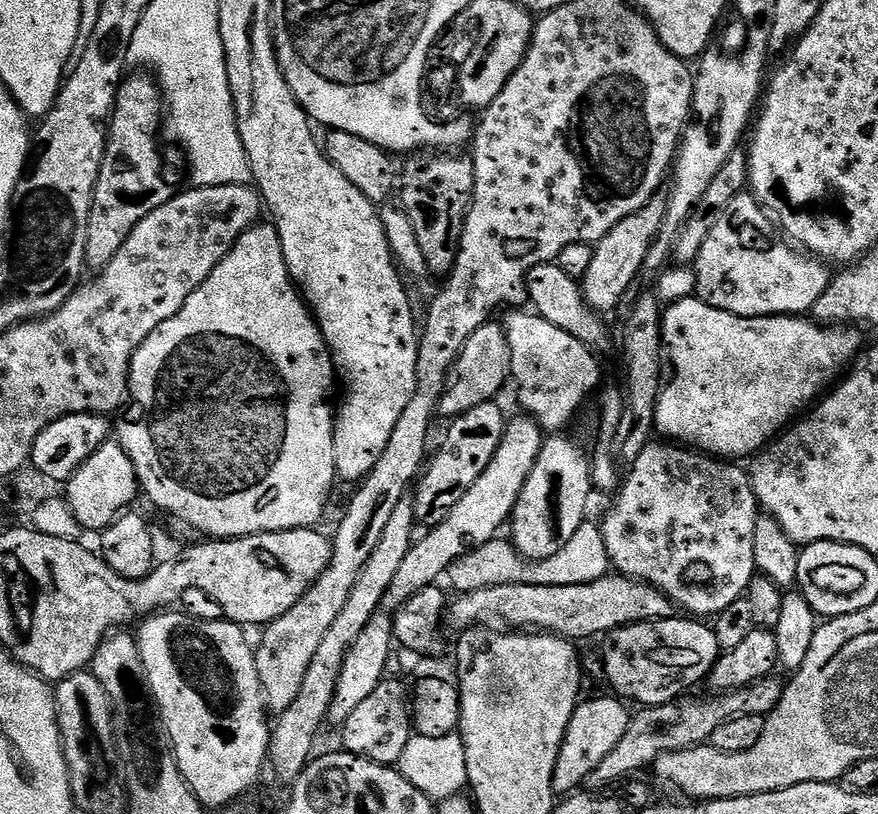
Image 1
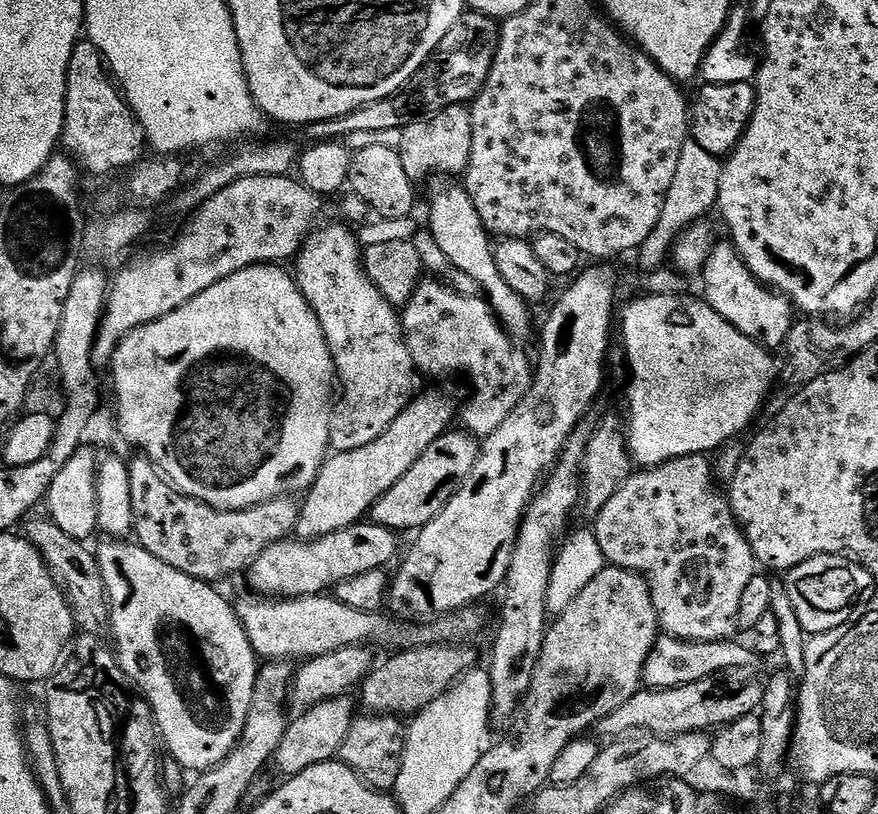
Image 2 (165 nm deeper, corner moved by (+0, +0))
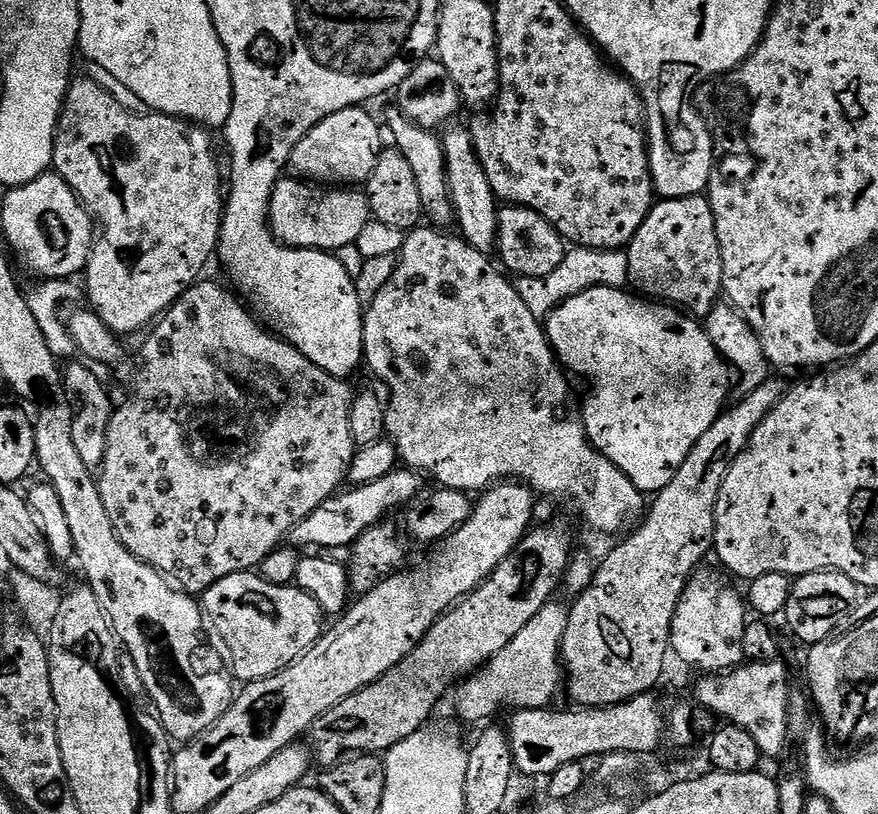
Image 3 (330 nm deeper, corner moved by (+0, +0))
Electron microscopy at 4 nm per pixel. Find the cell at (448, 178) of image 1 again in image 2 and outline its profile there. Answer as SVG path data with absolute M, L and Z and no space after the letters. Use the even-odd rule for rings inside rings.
M465 105L446 107L430 117L414 120L402 128L402 141L397 150L406 176L419 182L430 176L463 173L473 148L471 111Z

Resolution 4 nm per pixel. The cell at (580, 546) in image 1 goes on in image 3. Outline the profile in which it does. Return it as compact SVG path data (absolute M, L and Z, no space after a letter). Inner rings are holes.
M549 601L505 649L479 672L465 677L452 694L457 716L470 724L484 724L504 706L514 706L516 710L551 707L564 684L560 644L568 625L568 614L566 604Z

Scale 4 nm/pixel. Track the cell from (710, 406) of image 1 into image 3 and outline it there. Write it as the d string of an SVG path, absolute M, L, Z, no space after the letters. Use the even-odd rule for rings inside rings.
M624 288L587 289L549 313L546 331L561 365L569 373L577 372L588 379L582 423L589 444L614 462L640 492L655 494L670 486L670 478L686 462L698 438L725 411L734 376L699 319L667 303L633 295Z

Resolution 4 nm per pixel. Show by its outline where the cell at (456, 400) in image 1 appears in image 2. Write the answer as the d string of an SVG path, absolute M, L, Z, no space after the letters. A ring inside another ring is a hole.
M438 389L413 395L408 405L390 422L390 426L374 442L358 446L358 450L332 452L320 467L318 478L308 489L300 504L300 517L294 533L297 541L325 538L334 531L358 524L371 513L372 508L422 458L423 452L430 447L443 432L453 427L452 418L458 414L458 404Z

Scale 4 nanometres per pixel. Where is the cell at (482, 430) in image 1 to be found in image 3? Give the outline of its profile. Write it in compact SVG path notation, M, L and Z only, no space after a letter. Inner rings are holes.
M400 466L390 474L386 474L386 478L349 487L349 492L337 491L336 495L319 504L305 520L298 522L298 526L294 526L294 530L288 535L287 543L297 550L303 549L303 544L308 547L308 550L351 549L356 540L362 538L362 534L366 534L368 528L373 528L385 518L391 517L388 515L395 508L400 508L403 504L411 505L420 496L418 495L420 480L422 481L421 473Z

